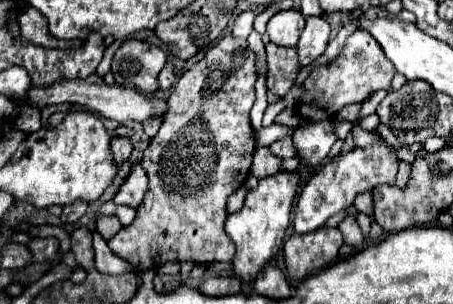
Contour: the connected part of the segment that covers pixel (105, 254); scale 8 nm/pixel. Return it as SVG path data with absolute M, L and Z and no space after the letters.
M93 232L93 246L95 246L95 268L99 272L127 272L131 270L131 264L123 262L119 256L115 256L103 236L99 232Z

